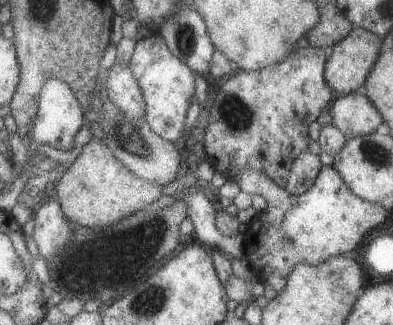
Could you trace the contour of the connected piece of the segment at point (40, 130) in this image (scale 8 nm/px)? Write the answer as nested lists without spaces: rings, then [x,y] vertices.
[[[47,80],[40,93],[40,104],[38,115],[33,121],[32,133],[35,141],[40,145],[49,145],[51,148],[71,151],[77,132],[85,123],[83,118],[84,110],[81,101],[70,87],[70,84],[63,83],[63,80]]]

